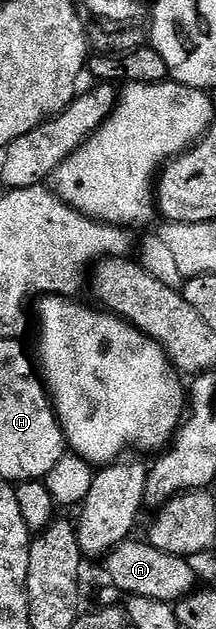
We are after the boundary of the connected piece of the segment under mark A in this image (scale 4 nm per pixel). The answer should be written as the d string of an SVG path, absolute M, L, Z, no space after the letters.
M138 537L126 539L124 543L107 552L105 556L107 578L105 579L108 584L123 591L124 596L127 597L136 595L172 605L196 590L195 571L191 568L190 558L161 553L161 549L157 549L152 543L139 539Z

